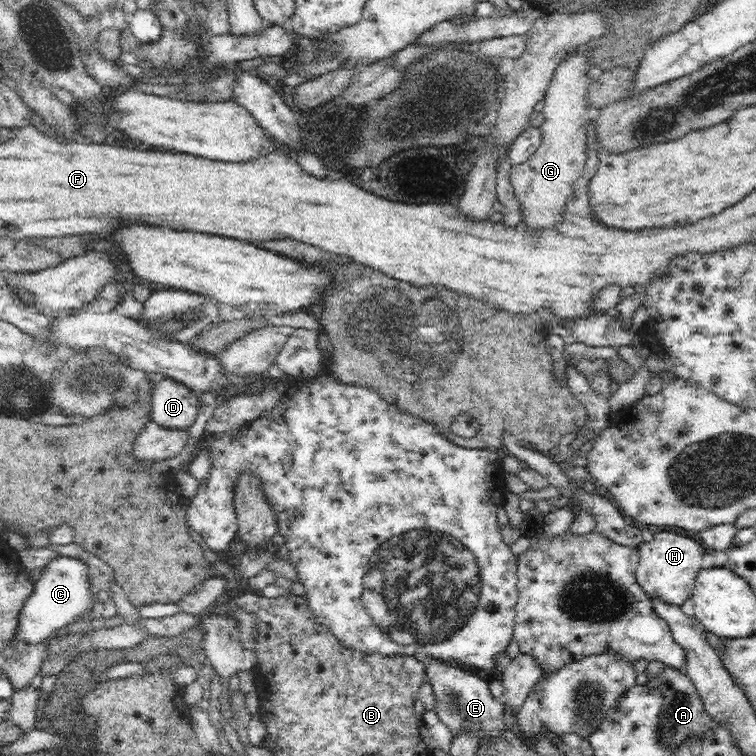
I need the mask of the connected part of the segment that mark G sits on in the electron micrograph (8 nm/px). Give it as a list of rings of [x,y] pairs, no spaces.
[[[575,52],[560,64],[545,95],[542,112],[545,122],[543,143],[539,149],[521,166],[513,165],[510,180],[515,195],[521,203],[524,221],[534,228],[552,226],[560,220],[560,210],[571,198],[574,181],[584,170],[586,160],[586,135],[589,125],[589,104],[586,94],[589,84],[585,71],[588,61],[580,52]]]

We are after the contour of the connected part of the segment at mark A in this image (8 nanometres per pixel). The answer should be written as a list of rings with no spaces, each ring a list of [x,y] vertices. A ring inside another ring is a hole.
[[[667,666],[661,682],[658,690],[662,695],[662,700],[660,700],[660,710],[658,710],[658,716],[654,722],[656,745],[675,753],[684,744],[694,740],[701,743],[707,738],[713,737],[715,728],[711,725],[711,716],[705,709],[700,693],[687,676],[680,674],[675,668]]]

